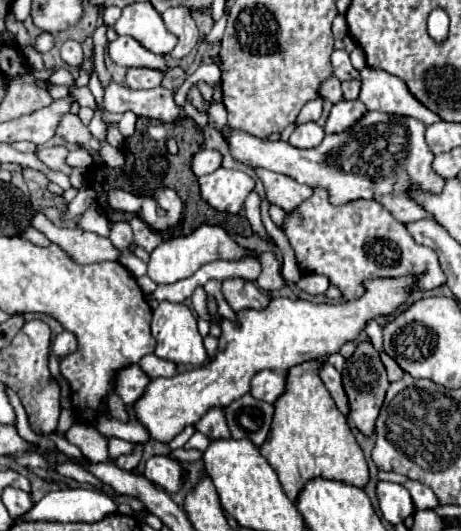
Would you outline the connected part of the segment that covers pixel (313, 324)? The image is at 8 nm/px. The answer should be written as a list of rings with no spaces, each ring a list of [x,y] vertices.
[[[418,276],[368,280],[368,282],[364,282],[364,294],[360,298],[342,302],[342,304],[316,304],[316,302],[308,302],[308,300],[274,298],[266,310],[242,310],[242,312],[238,312],[238,324],[234,324],[230,320],[222,320],[222,336],[218,342],[218,354],[210,362],[206,362],[190,372],[176,374],[172,378],[154,378],[148,384],[144,396],[134,404],[134,414],[136,414],[138,422],[144,424],[144,428],[150,432],[150,436],[154,440],[170,442],[184,426],[196,424],[202,418],[202,414],[206,414],[210,408],[228,406],[236,398],[244,396],[250,390],[252,376],[258,374],[260,370],[268,368],[268,370],[276,370],[276,372],[284,374],[292,366],[298,366],[302,362],[324,360],[330,354],[338,352],[342,344],[354,342],[358,338],[358,334],[366,328],[368,320],[374,320],[378,316],[396,314],[400,310],[400,306],[408,302],[416,278]]]

